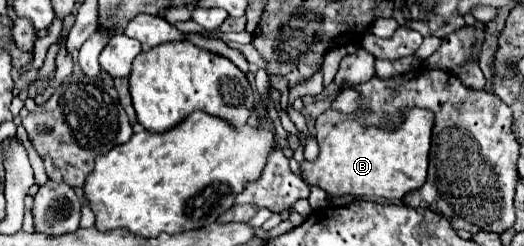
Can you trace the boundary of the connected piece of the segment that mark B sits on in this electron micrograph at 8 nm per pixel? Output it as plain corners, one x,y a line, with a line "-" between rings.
406,109
404,121
398,129
362,127
354,113
342,115
338,111
324,111
316,119
316,141
320,153
316,161
304,161
300,165
300,177
308,185
322,187
330,197
380,197
402,199
408,191
422,187
426,181
430,129
434,125
434,113
426,109

